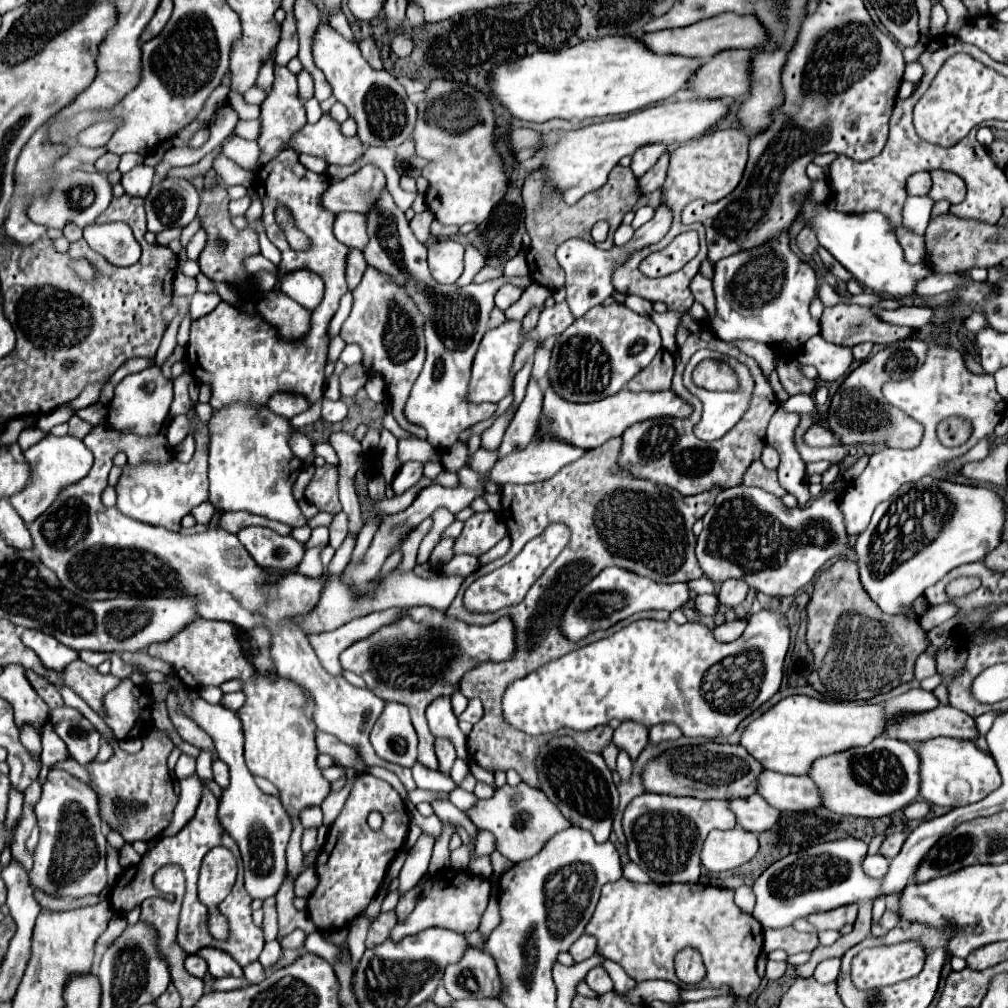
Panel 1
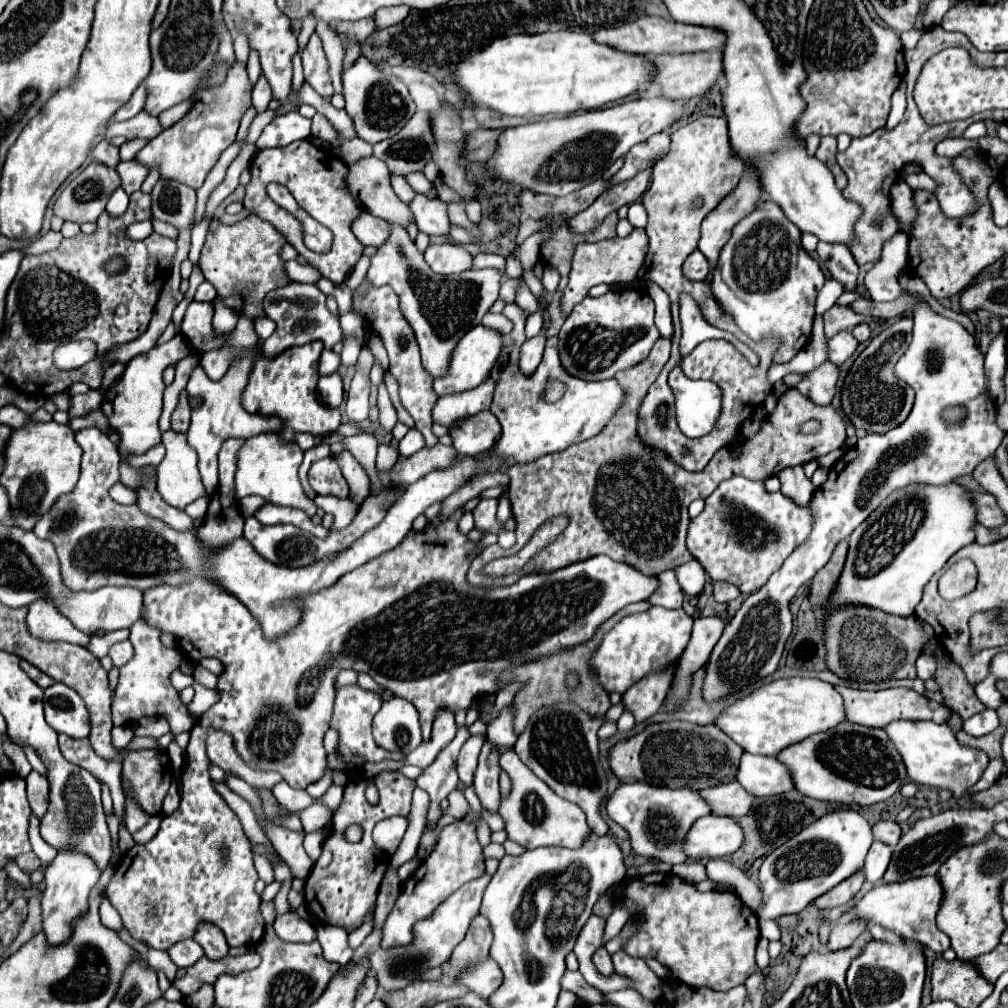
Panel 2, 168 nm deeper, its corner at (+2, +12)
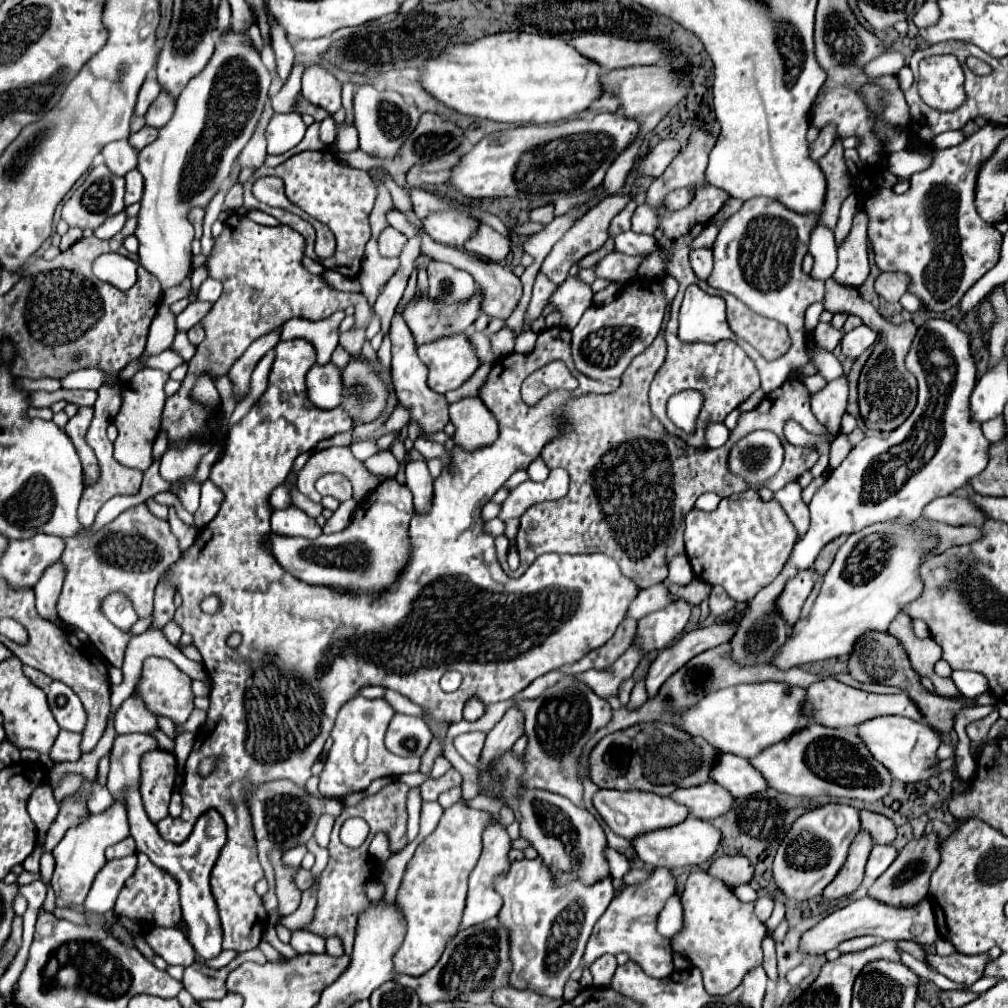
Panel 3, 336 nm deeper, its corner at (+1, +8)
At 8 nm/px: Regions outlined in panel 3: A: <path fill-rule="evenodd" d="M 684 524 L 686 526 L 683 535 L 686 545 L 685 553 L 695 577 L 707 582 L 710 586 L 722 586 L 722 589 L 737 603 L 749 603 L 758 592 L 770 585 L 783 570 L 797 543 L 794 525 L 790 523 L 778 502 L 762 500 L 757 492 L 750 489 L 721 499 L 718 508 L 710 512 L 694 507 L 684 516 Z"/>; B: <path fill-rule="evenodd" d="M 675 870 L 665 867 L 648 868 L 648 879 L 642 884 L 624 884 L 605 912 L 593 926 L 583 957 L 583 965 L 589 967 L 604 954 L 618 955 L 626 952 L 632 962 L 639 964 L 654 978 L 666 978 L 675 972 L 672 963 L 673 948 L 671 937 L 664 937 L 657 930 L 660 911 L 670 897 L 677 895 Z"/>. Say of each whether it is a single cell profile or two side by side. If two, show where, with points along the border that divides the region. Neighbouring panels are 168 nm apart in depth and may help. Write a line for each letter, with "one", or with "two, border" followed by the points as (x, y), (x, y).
A: one
B: one

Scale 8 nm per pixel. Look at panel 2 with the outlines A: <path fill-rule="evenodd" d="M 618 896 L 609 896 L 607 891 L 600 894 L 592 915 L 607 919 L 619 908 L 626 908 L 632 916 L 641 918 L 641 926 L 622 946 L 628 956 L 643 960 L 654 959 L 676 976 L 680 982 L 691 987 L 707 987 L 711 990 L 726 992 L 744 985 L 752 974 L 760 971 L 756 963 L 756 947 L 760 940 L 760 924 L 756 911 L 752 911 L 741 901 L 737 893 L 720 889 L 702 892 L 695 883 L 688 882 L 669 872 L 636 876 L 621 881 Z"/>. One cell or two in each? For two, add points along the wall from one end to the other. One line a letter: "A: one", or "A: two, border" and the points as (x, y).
A: one

